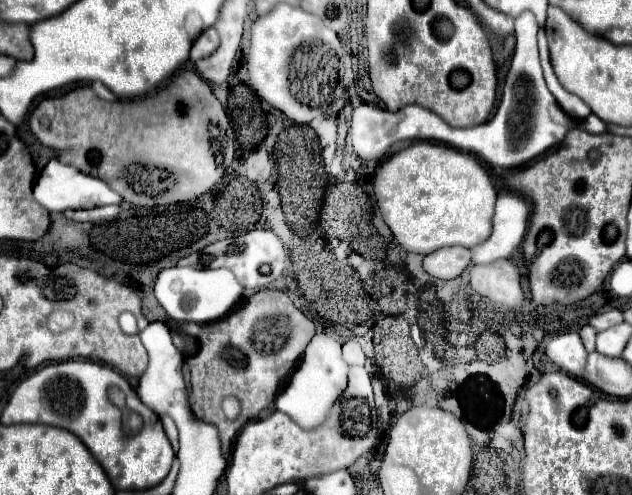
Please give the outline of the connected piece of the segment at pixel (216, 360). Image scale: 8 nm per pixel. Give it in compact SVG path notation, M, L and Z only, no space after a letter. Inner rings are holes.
M261 290L261 292L245 298L241 302L241 306L235 308L223 320L217 320L217 322L211 322L211 324L183 324L181 330L185 334L193 336L197 340L197 344L199 344L195 354L187 356L187 360L185 360L185 364L189 368L187 382L189 382L189 388L191 388L191 406L193 406L191 410L193 410L193 414L199 420L217 426L219 440L221 440L221 450L223 450L225 458L229 458L233 442L235 442L239 430L249 420L257 418L257 414L263 408L273 404L281 384L295 370L295 366L297 366L305 346L315 336L315 324L301 310L295 308L295 304L287 296L287 292L281 292L281 290ZM227 396L235 396L241 402L241 414L235 420L225 420L225 414L221 410L221 402Z

